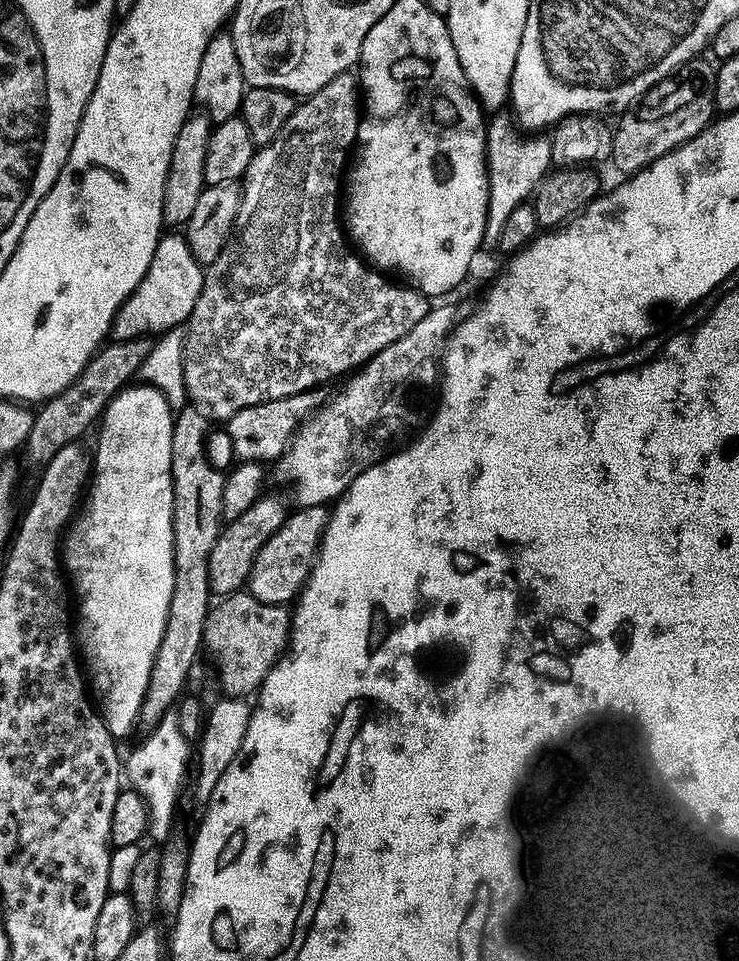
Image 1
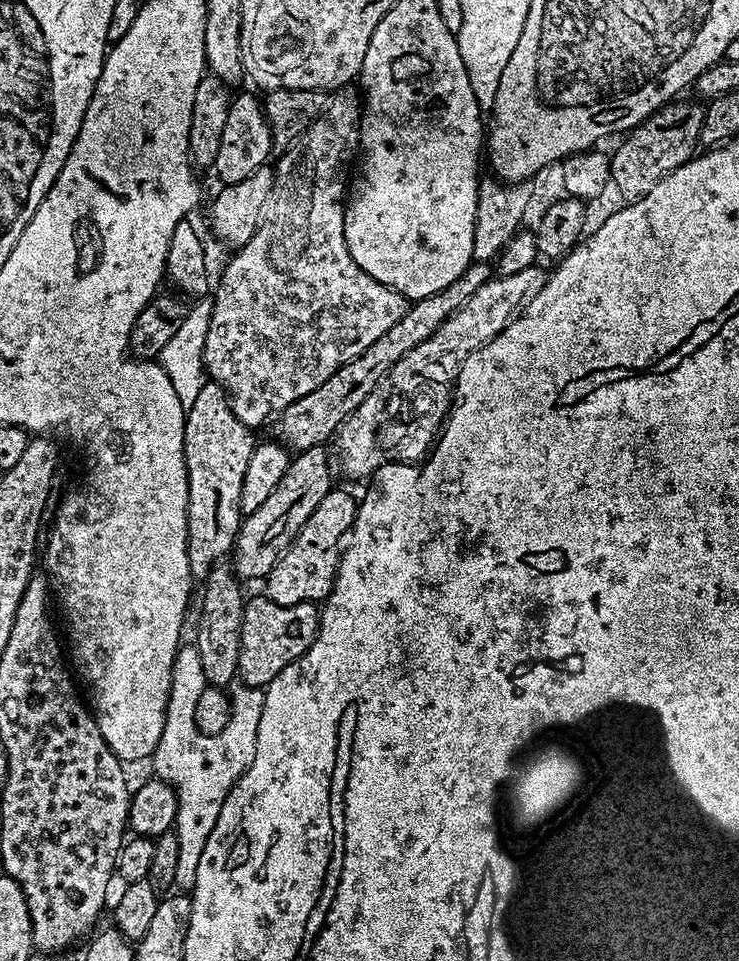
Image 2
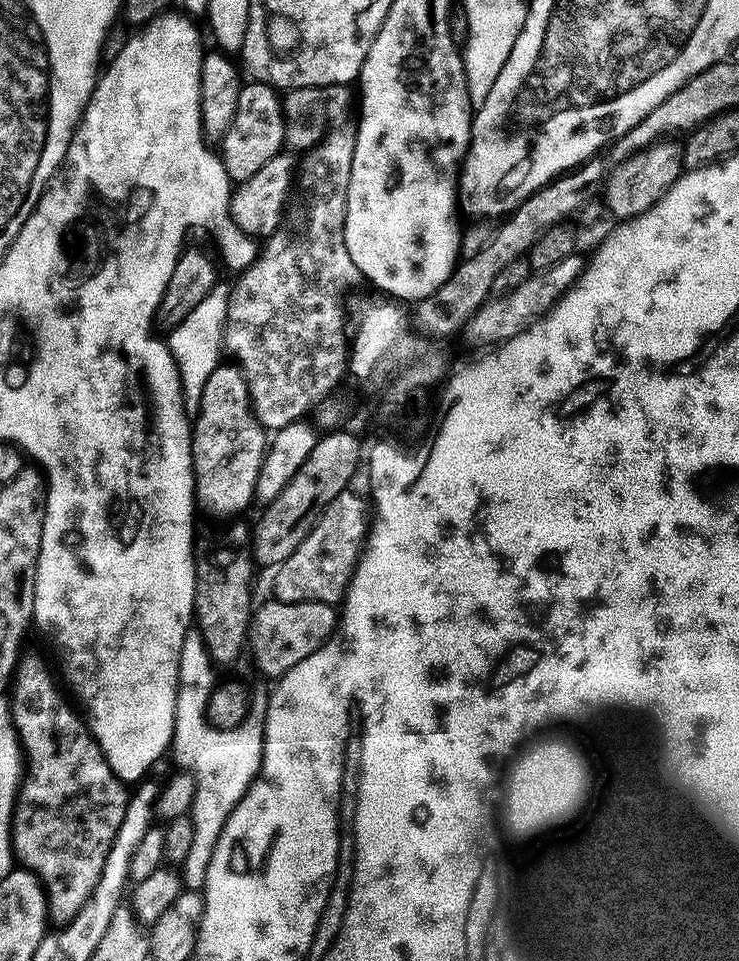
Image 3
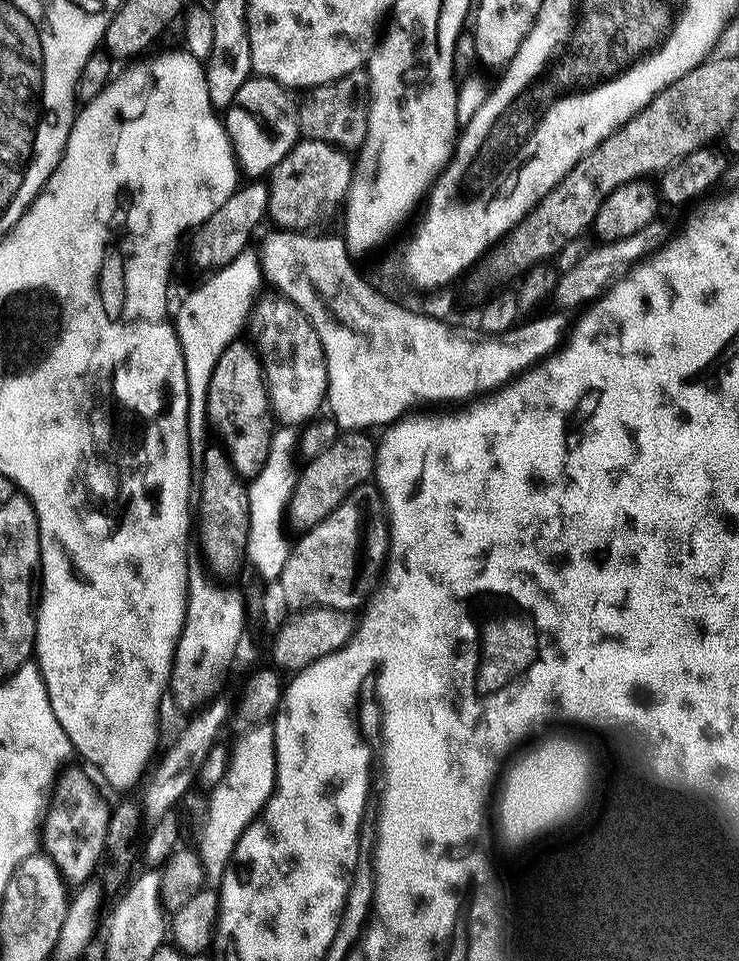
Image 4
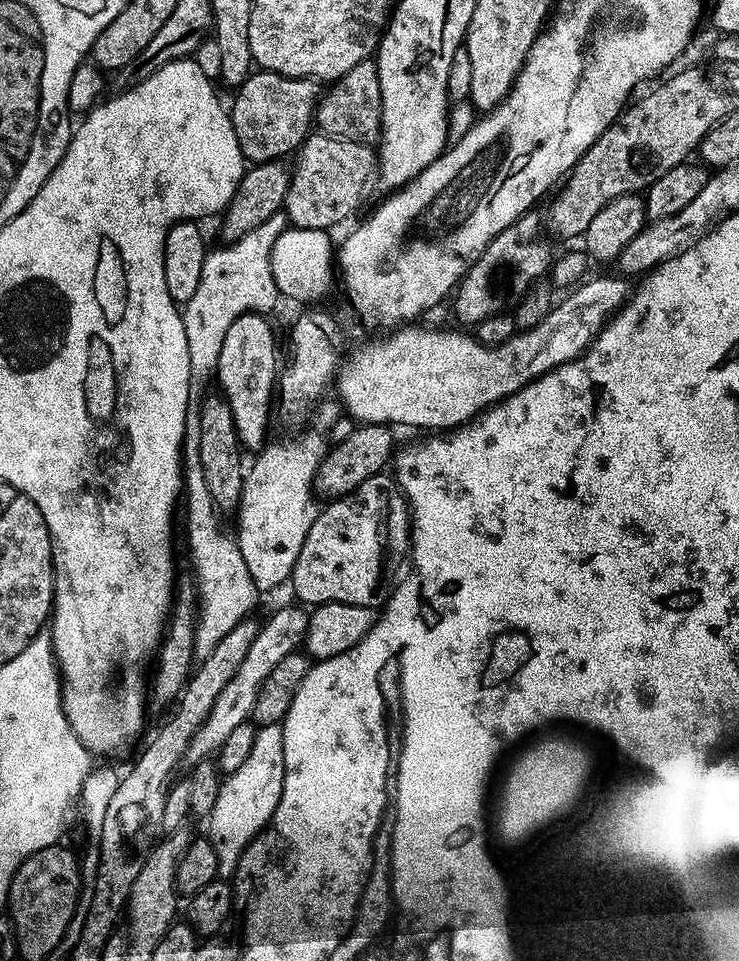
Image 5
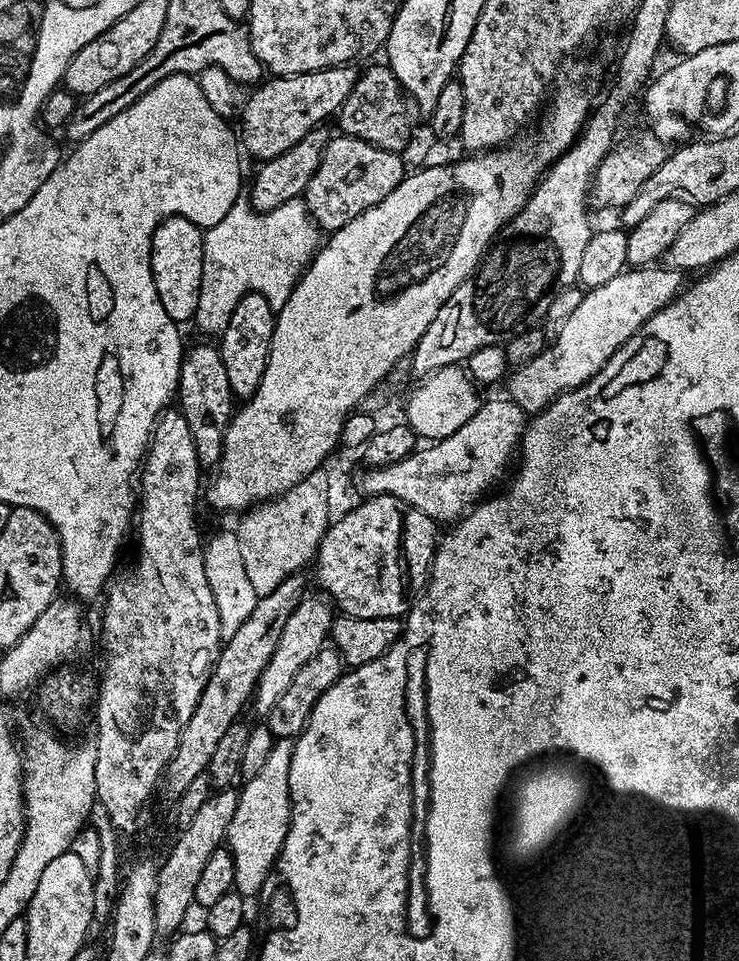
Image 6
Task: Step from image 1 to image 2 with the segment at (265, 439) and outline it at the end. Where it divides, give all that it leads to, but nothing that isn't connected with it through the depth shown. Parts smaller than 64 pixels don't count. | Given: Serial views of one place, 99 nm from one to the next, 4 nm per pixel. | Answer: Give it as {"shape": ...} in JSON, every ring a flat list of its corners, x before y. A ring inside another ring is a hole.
{"shape":[[474,262,457,280,450,282,446,290,438,290,438,294,430,294,426,298,409,303,406,314,402,314,402,318,398,318,398,322,394,322,394,326,390,326,390,330,386,330,386,334,382,334,378,342,366,346,366,350,362,350,358,358,334,370,334,374,330,374,330,378,326,378,326,382,322,382,318,390,310,390,310,394,298,398,298,402,290,402,290,406,286,406,286,410,282,410,275,417,275,439,293,453,318,448,331,441,339,430,340,423,354,410,358,410,358,406,362,406,366,394,370,394,374,386,378,386,390,366,394,366,394,362,398,362,398,358,402,358,406,350,414,350,418,342,426,342,426,338,430,338,430,334,434,334,434,330,438,330,438,326,442,326,442,322,446,322,446,318,450,318,450,314,454,314,465,304,470,294,474,294,474,290,478,290,478,286,485,284,489,278,489,265]]}

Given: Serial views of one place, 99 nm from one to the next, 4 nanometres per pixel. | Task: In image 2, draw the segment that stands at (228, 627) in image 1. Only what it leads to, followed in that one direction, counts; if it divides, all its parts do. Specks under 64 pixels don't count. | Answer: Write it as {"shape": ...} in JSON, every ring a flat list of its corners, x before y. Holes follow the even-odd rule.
{"shape":[[260,594,247,601,242,614,242,626,240,627,240,671,239,679,250,687,264,688,290,662,297,660,314,642,316,631,320,629,320,608,316,604,298,602,294,606,278,606,278,602,268,599,267,595]]}

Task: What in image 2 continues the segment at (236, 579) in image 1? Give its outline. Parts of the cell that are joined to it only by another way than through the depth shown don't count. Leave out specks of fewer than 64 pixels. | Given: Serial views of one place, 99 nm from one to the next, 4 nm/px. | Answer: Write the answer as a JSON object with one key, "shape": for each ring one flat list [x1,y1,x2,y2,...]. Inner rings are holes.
{"shape":[[321,446,295,453,282,480,271,491,266,502,241,519,236,544,230,553,230,567,241,581,263,581,268,577,281,554,292,545,302,526,306,526,306,518,310,518,310,514,318,510,322,498,326,498,328,491,334,487,334,464,329,449,328,452,326,449,327,447]]}

